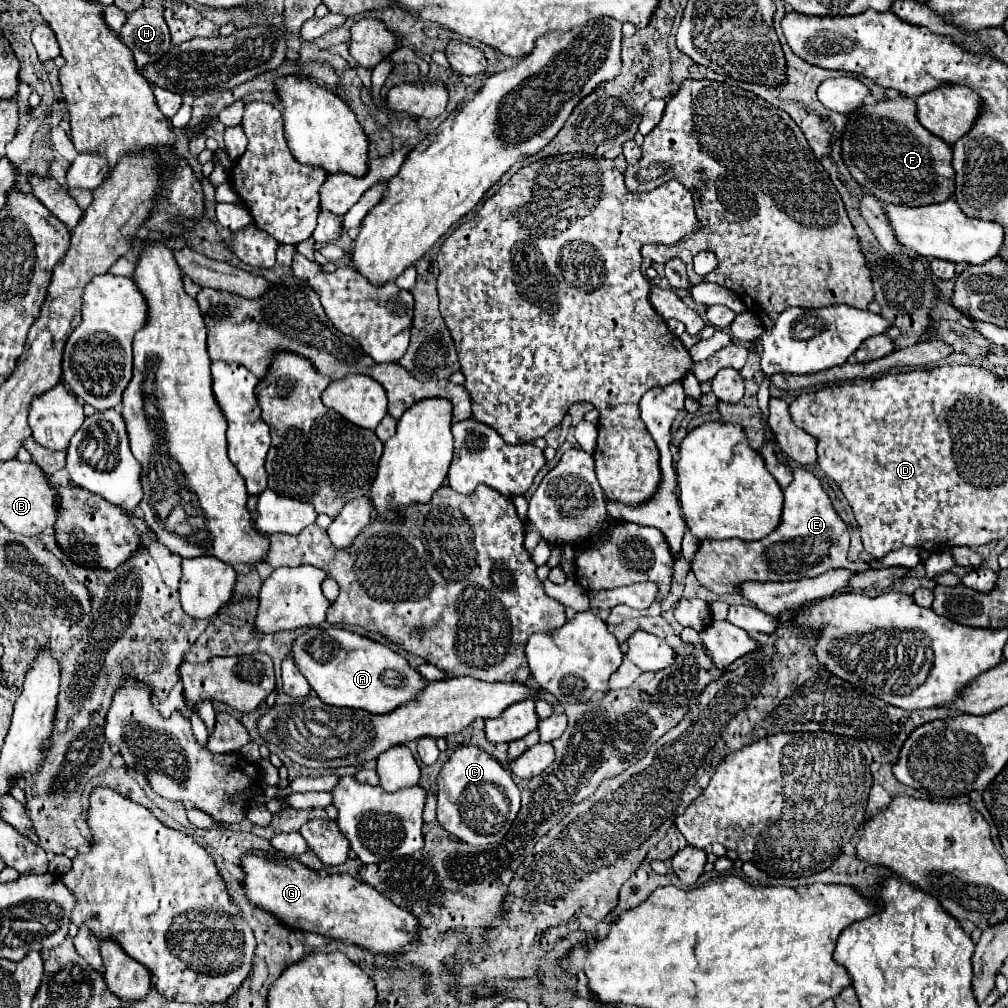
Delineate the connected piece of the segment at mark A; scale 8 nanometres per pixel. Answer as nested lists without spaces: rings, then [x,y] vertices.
[[[309,628],[303,636],[299,636],[293,644],[291,656],[295,658],[297,666],[301,668],[303,676],[315,690],[315,694],[327,702],[329,706],[339,708],[359,708],[367,710],[371,714],[389,714],[389,710],[399,708],[403,702],[411,702],[427,682],[417,672],[415,666],[411,666],[401,654],[393,652],[389,646],[379,644],[367,636],[343,630],[343,628]]]

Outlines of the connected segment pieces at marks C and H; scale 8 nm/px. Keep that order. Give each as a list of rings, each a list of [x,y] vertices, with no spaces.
[[[473,744],[459,746],[443,764],[437,776],[437,820],[455,838],[485,846],[499,842],[511,828],[519,812],[519,788],[511,774],[487,752]]]
[[[139,8],[131,12],[119,36],[133,52],[137,68],[157,62],[171,46],[167,22],[155,8]]]

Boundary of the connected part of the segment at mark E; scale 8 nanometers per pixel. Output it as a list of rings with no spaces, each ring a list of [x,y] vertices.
[[[805,468],[793,470],[793,482],[783,490],[785,492],[785,506],[783,506],[783,518],[779,528],[769,534],[767,538],[759,542],[743,542],[739,538],[729,540],[715,540],[715,542],[701,542],[695,556],[693,556],[693,574],[697,580],[709,588],[715,594],[737,594],[737,586],[745,580],[757,580],[757,582],[787,582],[787,580],[801,580],[801,578],[815,578],[827,570],[833,568],[847,568],[852,572],[869,570],[869,565],[864,561],[851,561],[847,558],[849,548],[849,530],[845,522],[837,516],[833,510],[833,504],[823,490],[821,482],[807,472]]]

